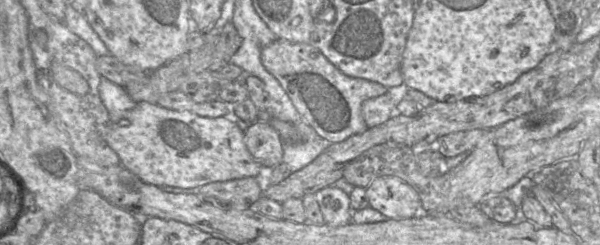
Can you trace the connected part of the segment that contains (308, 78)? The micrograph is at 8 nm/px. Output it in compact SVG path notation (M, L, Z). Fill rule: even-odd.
M277 38L262 49L261 62L278 80L304 121L330 143L342 142L368 129L362 113L363 102L388 90L380 83L345 75L312 44Z

